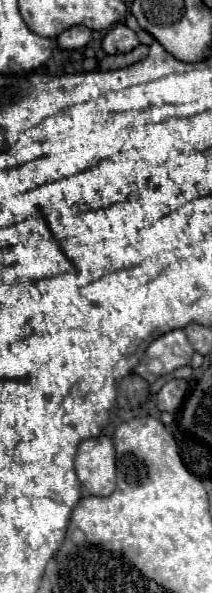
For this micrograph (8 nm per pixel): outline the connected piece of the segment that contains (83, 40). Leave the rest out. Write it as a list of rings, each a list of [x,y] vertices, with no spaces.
[[[84,25],[70,27],[62,35],[58,35],[56,39],[58,39],[58,47],[62,47],[62,49],[80,49],[80,47],[90,43],[92,29],[88,29]]]

